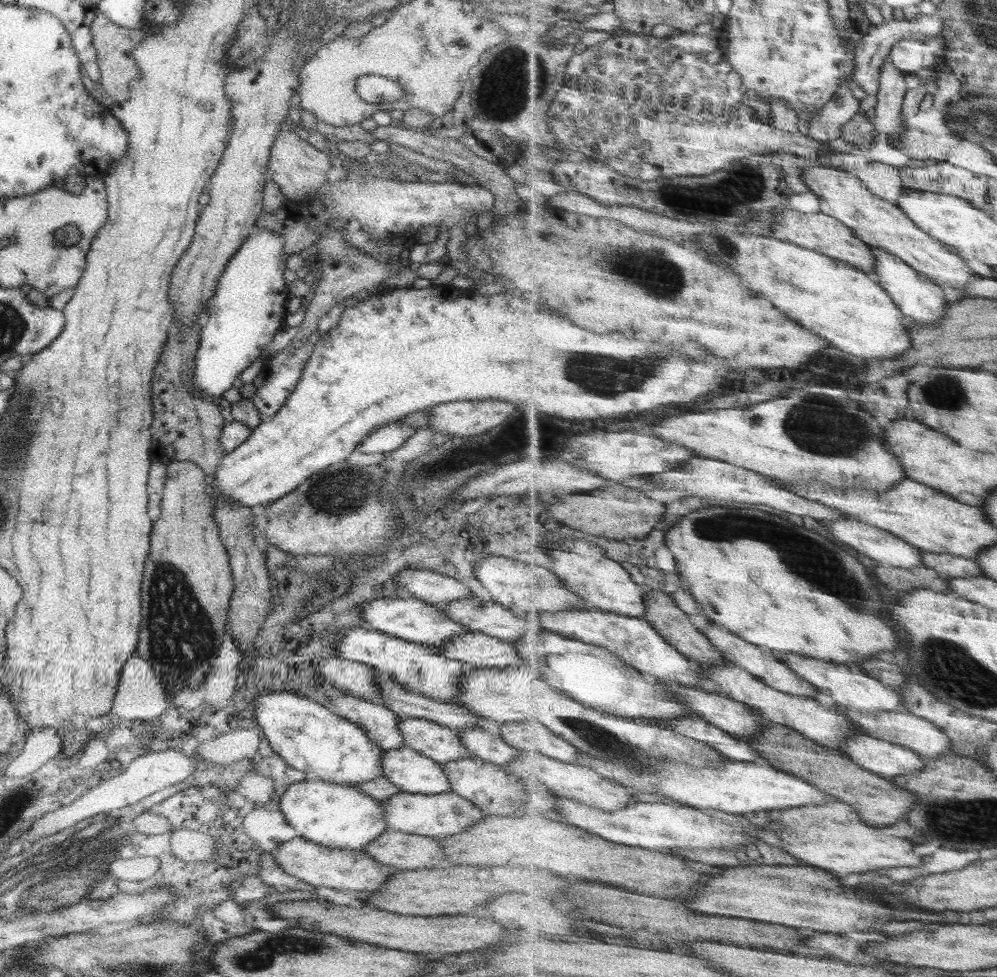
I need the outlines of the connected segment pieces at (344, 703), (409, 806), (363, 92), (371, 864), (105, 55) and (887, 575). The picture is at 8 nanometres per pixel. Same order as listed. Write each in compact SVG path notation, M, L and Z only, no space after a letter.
M343 691L340 696L330 698L328 708L358 725L380 749L386 751L406 747L399 729L400 716L380 702L369 701Z
M451 790L440 794L414 794L400 791L382 803L384 818L390 830L432 838L441 838L469 830L470 825L485 816L481 808Z
M362 75L356 79L356 92L370 104L379 103L384 107L405 97L405 90L399 82L378 75Z
M300 836L277 844L272 853L276 864L284 872L295 876L297 880L303 880L311 884L314 888L326 886L326 888L371 893L377 891L391 874L396 871L402 871L374 860L363 850L322 846Z
M97 12L95 17L91 19L91 33L93 36L93 46L97 51L97 64L101 72L101 80L99 80L104 92L115 103L126 102L129 97L129 86L135 78L139 77L139 68L132 58L132 51L142 42L145 37L143 29L128 29L118 27L113 24L102 13Z
M922 565L916 568L906 568L901 566L880 566L876 570L876 576L890 584L892 588L900 590L910 590L910 588L932 589L946 591L946 577L934 568Z

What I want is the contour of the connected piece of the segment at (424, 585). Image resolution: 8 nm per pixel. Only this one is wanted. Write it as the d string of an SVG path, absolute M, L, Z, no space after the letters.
M410 567L402 569L393 578L399 598L405 599L406 592L417 600L430 605L444 606L450 602L466 600L472 596L468 586L458 579L450 578L428 569Z

